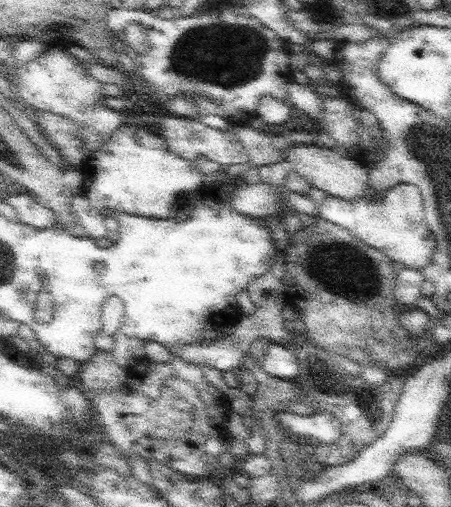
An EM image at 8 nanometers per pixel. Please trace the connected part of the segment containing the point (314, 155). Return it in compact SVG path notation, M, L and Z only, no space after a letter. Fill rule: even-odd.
M295 144L288 148L286 161L300 173L312 187L339 196L344 200L356 200L362 196L369 183L369 168L361 164L354 156L342 154L340 149L320 147L312 144Z

